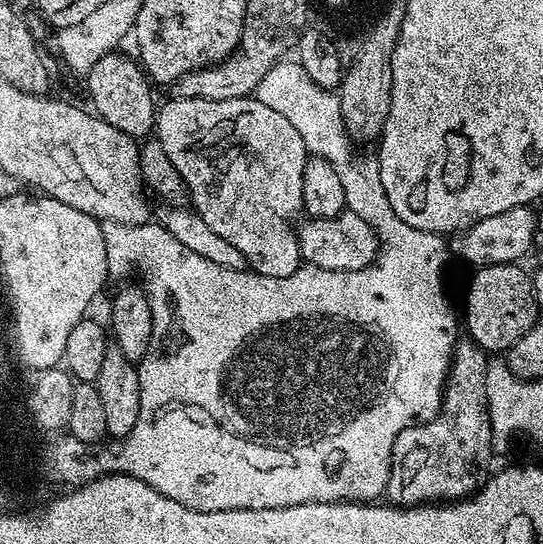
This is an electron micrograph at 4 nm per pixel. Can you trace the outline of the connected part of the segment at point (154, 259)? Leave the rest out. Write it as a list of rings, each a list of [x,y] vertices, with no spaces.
[[[283,60],[275,64],[270,69],[268,76],[264,76],[264,80],[260,80],[256,96],[264,104],[268,104],[268,108],[273,108],[276,112],[284,115],[300,132],[303,137],[304,144],[311,155],[317,158],[327,158],[336,168],[336,173],[340,175],[340,184],[344,184],[344,200],[347,207],[352,211],[360,214],[362,219],[367,222],[370,227],[376,231],[380,246],[380,253],[373,266],[365,266],[362,270],[315,270],[309,265],[304,265],[299,268],[292,278],[285,281],[275,281],[273,276],[264,276],[256,274],[253,270],[247,268],[244,270],[229,270],[228,268],[220,268],[220,264],[212,264],[212,260],[204,260],[204,256],[196,256],[196,252],[192,252],[189,248],[184,248],[184,244],[180,244],[180,240],[176,240],[176,236],[172,236],[172,232],[168,232],[164,227],[158,225],[157,221],[151,220],[142,223],[140,226],[125,226],[122,222],[102,222],[102,235],[104,236],[104,244],[106,245],[106,272],[107,275],[114,274],[118,280],[126,280],[129,274],[138,274],[137,281],[140,283],[143,290],[146,292],[146,299],[150,305],[152,312],[152,328],[154,329],[153,342],[150,347],[150,353],[145,354],[138,366],[138,379],[140,380],[140,417],[154,418],[154,422],[148,422],[148,428],[144,424],[142,430],[142,438],[128,438],[130,443],[130,454],[126,454],[126,466],[132,466],[130,473],[136,472],[136,476],[144,476],[144,480],[150,480],[150,485],[158,484],[160,493],[168,496],[168,500],[176,500],[176,504],[184,504],[189,510],[198,510],[202,514],[204,512],[216,512],[217,510],[266,510],[267,508],[288,508],[289,506],[299,506],[300,504],[308,504],[309,502],[361,502],[363,504],[373,503],[375,500],[381,499],[386,493],[386,484],[390,475],[390,457],[392,456],[392,444],[396,440],[396,436],[400,432],[404,432],[404,428],[421,424],[430,421],[441,408],[443,386],[446,385],[447,373],[451,367],[452,351],[455,349],[456,335],[454,336],[454,318],[450,315],[450,306],[446,303],[446,290],[442,287],[442,265],[446,262],[446,250],[448,254],[448,242],[443,235],[433,234],[432,232],[424,232],[420,228],[412,228],[412,224],[404,224],[404,220],[400,220],[400,216],[396,216],[396,211],[393,210],[392,204],[388,201],[388,196],[384,192],[384,184],[380,184],[380,168],[378,167],[377,157],[366,154],[357,154],[355,143],[352,141],[349,132],[344,124],[344,116],[340,112],[340,100],[337,93],[333,89],[326,89],[316,84],[315,80],[304,70],[297,60]]]

